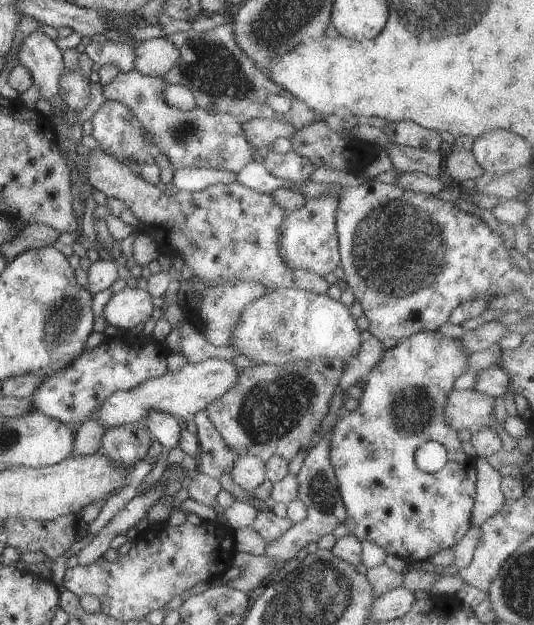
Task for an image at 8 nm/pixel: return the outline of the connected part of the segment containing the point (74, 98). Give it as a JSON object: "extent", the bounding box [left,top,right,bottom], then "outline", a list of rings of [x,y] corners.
{"extent":[57,66,90,113],"outline":[[[63,66],[63,74],[57,82],[57,92],[65,109],[79,113],[84,106],[87,106],[90,95],[89,83],[79,68],[70,71]]]}

